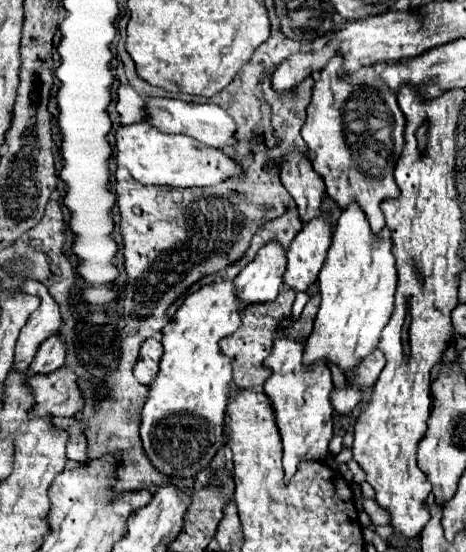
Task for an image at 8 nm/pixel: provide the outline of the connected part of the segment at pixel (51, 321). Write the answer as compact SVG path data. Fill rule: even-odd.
M28 278L26 284L20 288L26 294L36 294L40 296L40 308L30 314L26 326L22 328L18 342L16 342L16 368L26 372L38 346L52 334L56 334L62 326L62 314L60 306L56 306L56 300L48 292L44 284L38 284L38 280Z

